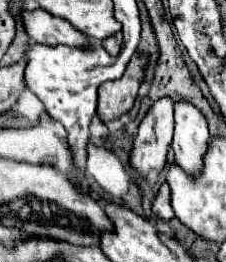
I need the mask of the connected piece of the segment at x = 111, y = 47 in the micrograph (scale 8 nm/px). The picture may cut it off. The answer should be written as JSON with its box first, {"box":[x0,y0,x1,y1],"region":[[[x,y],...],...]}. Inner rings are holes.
{"box":[103,33,123,57],"region":[[[117,33],[117,35],[111,35],[109,39],[105,39],[105,41],[103,41],[103,47],[105,47],[105,51],[107,51],[109,55],[115,57],[115,55],[121,51],[121,43],[123,43],[123,35]]]}

